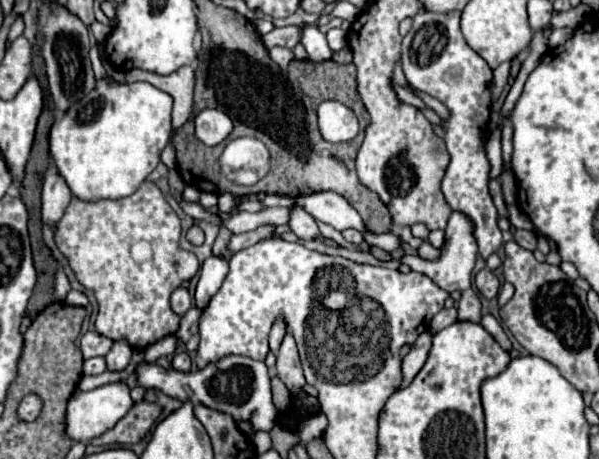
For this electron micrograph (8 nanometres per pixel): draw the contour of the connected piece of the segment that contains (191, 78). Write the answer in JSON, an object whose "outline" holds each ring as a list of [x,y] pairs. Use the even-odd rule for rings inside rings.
{"outline":[[[181,67],[175,73],[161,77],[149,71],[133,69],[125,73],[129,83],[133,81],[147,81],[153,87],[169,93],[173,97],[173,129],[179,129],[193,113],[193,85],[195,85],[195,71],[193,67]]]}

